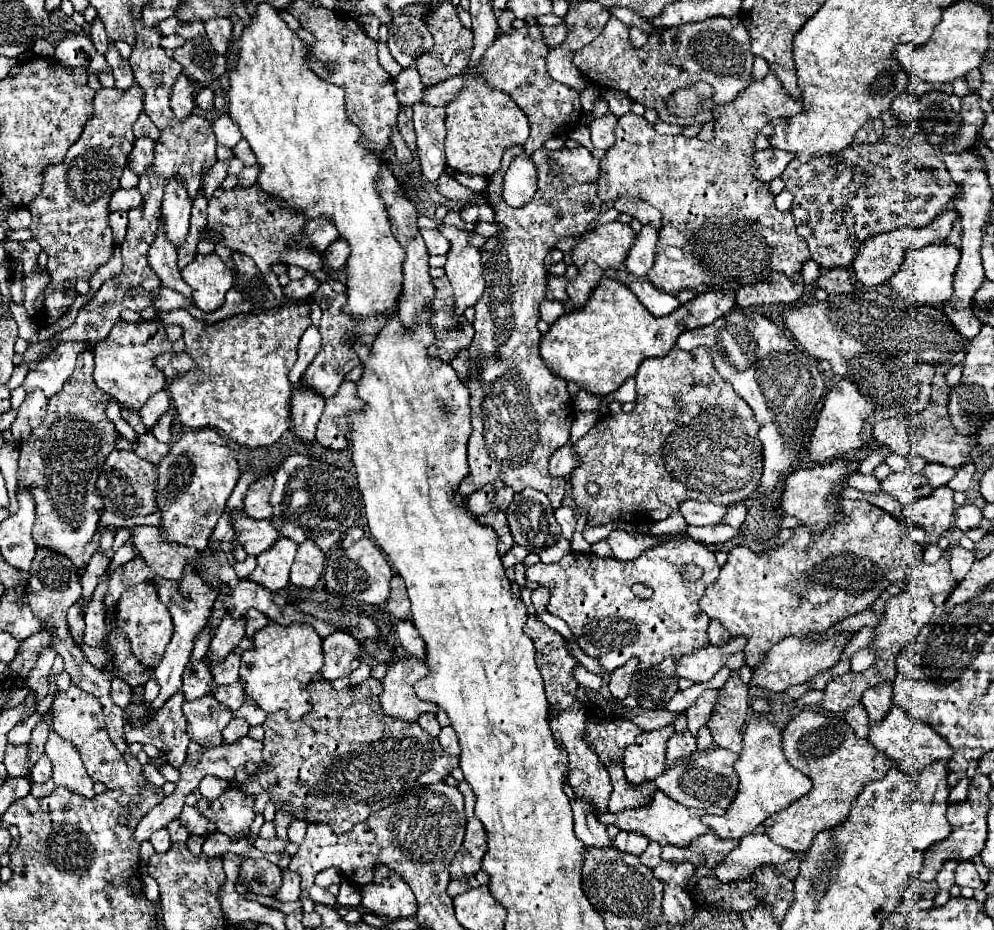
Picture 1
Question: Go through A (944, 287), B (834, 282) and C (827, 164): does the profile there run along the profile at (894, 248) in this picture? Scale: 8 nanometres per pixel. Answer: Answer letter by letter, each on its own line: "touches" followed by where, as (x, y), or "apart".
A: touches (915, 248)
B: touches (853, 277)
C: touches (893, 230)

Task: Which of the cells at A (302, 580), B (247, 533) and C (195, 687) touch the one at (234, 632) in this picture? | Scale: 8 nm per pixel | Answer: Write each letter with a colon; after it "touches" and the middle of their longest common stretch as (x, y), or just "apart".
A: apart
B: apart
C: touches (205, 663)

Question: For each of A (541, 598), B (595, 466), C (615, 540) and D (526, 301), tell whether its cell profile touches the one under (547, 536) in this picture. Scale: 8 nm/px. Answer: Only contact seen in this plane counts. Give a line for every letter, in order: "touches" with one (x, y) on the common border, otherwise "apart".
A: apart
B: apart
C: apart
D: touches (538, 490)

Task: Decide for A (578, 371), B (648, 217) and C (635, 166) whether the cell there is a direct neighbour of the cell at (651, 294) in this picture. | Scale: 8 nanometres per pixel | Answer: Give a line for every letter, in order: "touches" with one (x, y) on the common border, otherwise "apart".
A: touches (646, 307)
B: apart
C: touches (658, 287)

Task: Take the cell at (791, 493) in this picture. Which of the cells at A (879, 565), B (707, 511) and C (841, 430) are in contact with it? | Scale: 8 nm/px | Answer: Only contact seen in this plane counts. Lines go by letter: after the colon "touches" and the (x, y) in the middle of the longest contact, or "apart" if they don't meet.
A: touches (826, 527)
B: apart
C: touches (827, 461)

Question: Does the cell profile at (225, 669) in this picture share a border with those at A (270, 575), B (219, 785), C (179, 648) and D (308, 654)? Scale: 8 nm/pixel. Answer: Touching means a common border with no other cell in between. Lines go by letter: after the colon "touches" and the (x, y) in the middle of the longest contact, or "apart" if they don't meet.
A: apart
B: apart
C: apart
D: touches (239, 667)

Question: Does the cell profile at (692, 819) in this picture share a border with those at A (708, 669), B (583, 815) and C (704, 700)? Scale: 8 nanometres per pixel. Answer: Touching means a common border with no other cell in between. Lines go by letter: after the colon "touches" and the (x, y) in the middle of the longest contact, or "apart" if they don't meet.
A: apart
B: touches (599, 820)
C: apart

